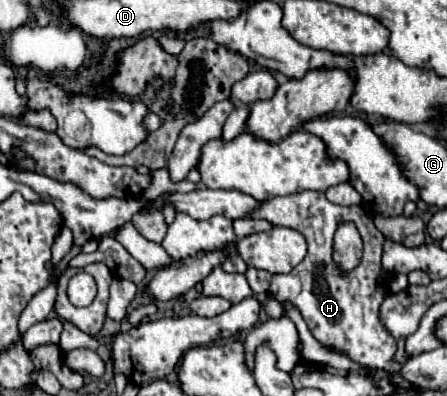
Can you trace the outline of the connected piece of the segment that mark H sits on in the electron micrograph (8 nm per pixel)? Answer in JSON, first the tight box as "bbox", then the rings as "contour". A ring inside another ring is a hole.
{"bbox":[246,191,402,373],"contour":[[[302,191],[298,195],[286,195],[286,197],[274,197],[268,201],[262,201],[254,211],[246,215],[248,219],[266,219],[272,225],[282,225],[300,231],[306,241],[308,241],[308,255],[304,261],[292,269],[286,275],[274,275],[272,285],[270,285],[270,295],[278,299],[282,305],[292,303],[304,317],[310,333],[326,347],[332,351],[338,351],[352,359],[354,363],[366,367],[366,369],[380,369],[386,373],[396,373],[402,369],[402,363],[394,361],[396,355],[396,339],[390,335],[390,331],[384,327],[380,319],[380,305],[388,297],[390,291],[390,277],[382,267],[382,245],[384,245],[384,235],[374,227],[372,217],[362,209],[362,207],[342,207],[334,205],[326,199],[324,193],[318,191]],[[340,223],[354,223],[356,229],[360,231],[360,237],[364,241],[364,253],[360,263],[352,271],[340,271],[338,265],[334,265],[332,253],[334,253],[334,233]]]}

